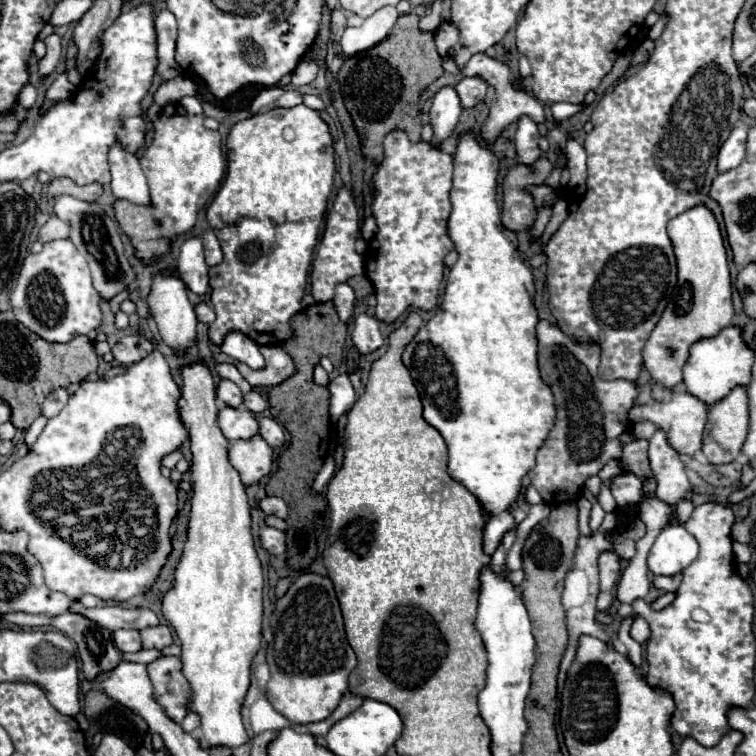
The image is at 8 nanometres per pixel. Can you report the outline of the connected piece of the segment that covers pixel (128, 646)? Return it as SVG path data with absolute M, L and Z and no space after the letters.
M117 630L113 632L113 642L119 652L139 652L141 650L141 636L137 630Z

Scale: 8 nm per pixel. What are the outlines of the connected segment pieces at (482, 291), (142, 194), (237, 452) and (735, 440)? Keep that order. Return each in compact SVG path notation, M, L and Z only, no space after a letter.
M463 134L453 162L455 174L451 188L453 210L449 216L449 236L459 252L459 260L447 276L441 306L405 348L403 364L419 390L423 418L443 436L449 448L449 476L479 500L483 514L487 516L483 548L485 554L493 556L501 546L503 536L515 528L513 508L521 494L521 478L535 466L535 454L555 424L555 400L537 368L535 326L539 316L533 302L533 272L519 256L511 256L519 254L517 236L505 232L495 200L499 158L487 146L477 142L473 134Z
M115 144L109 152L109 166L111 166L111 190L117 198L129 200L139 206L149 206L149 186L145 174L141 170L139 158L131 152L125 152L121 144Z
M259 434L251 440L231 442L229 446L229 462L239 472L243 486L251 486L271 472L271 456L273 450Z
M735 386L731 394L709 406L707 424L703 432L703 454L711 464L727 464L737 458L737 454L743 448L745 436L747 436L747 424L749 424L749 412L747 412L747 394L743 386Z

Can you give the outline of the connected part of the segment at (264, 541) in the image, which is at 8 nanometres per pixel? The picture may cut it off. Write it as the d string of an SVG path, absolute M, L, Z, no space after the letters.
M263 526L259 532L259 542L261 542L261 548L273 556L281 556L285 552L285 534L277 528Z

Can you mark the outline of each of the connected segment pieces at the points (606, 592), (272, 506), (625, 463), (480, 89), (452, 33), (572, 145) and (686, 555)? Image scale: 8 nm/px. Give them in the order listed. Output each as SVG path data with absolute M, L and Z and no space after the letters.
M603 552L599 558L599 576L601 576L601 594L597 598L597 620L609 624L609 606L613 600L613 590L617 586L621 566L619 566L619 556L615 552Z
M267 496L259 502L259 508L265 512L265 514L273 514L277 518L287 518L289 510L287 510L287 504L283 502L283 498L275 498L275 496Z
M633 440L623 448L621 466L625 472L631 472L643 480L643 498L655 498L655 474L647 460L647 440Z
M463 78L455 90L459 94L459 100L461 100L461 106L463 108L473 108L477 102L481 102L487 94L487 84L481 80L481 78Z
M443 22L439 32L435 34L435 44L437 44L437 52L445 58L447 56L447 50L457 42L459 38L459 30L455 26L451 26L449 22Z
M575 140L567 142L565 152L567 152L567 158L569 158L569 170L571 170L569 186L577 188L577 186L585 184L585 180L587 180L587 154L585 154L583 146L577 144Z
M669 524L655 540L649 552L649 570L661 576L673 576L685 570L699 554L697 540L681 524Z

